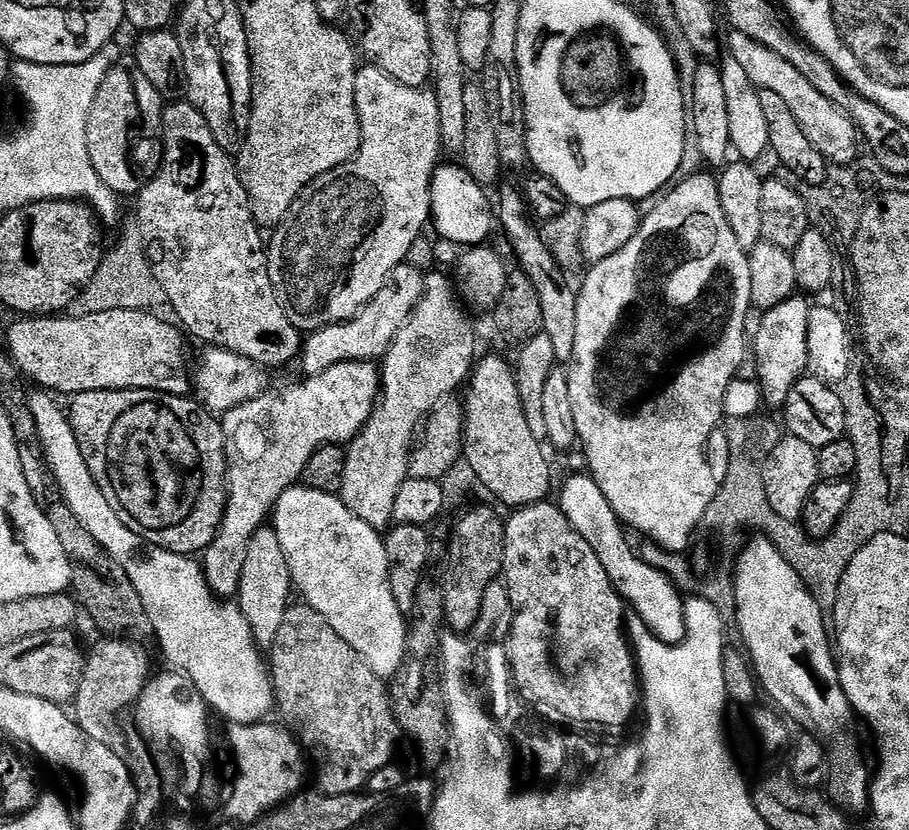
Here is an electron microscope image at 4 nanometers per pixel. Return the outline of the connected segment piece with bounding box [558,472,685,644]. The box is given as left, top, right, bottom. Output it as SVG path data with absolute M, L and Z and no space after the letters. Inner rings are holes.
M581 472L570 477L560 492L558 506L565 518L594 550L611 584L629 607L634 608L641 619L641 625L648 629L658 641L679 644L684 637L685 616L683 599L672 581L658 569L648 565L628 546L627 533L607 502L602 490L598 489L587 473Z

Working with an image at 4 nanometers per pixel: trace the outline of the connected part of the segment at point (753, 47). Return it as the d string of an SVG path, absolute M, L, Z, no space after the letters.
M732 32L729 37L728 42L726 40L726 48L727 44L729 48L727 51L746 70L746 76L752 85L755 85L760 92L778 94L778 98L782 98L782 102L790 106L790 114L794 114L806 138L810 138L812 145L823 154L825 160L836 166L851 165L852 159L856 156L858 133L848 121L848 115L836 105L831 104L822 94L818 94L816 87L806 82L806 78L802 78L802 74L798 74L798 70L794 70L794 66L790 66L786 58L766 50L766 46L737 32Z

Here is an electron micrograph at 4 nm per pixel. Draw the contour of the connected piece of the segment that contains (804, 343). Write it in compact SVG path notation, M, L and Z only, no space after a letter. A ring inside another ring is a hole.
M793 294L788 300L782 301L760 316L760 325L756 328L756 373L755 379L760 385L760 395L763 403L776 410L783 409L786 398L790 398L790 390L809 371L808 367L808 314L810 304L804 301L805 297Z

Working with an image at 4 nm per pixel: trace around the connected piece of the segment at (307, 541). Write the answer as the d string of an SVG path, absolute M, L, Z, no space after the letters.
M293 486L282 493L272 510L270 527L276 532L278 546L282 548L299 599L318 610L318 614L330 622L332 629L367 662L376 676L395 676L404 664L408 625L405 613L401 612L398 602L394 602L390 590L384 536L350 511L339 495L303 486Z

